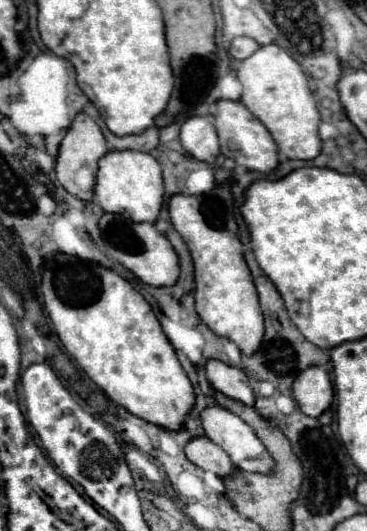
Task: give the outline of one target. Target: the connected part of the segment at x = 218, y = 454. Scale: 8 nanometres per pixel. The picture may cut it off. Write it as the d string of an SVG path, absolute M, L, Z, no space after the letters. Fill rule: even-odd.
M207 436L201 438L193 438L187 446L185 446L185 454L187 458L199 466L201 470L209 470L219 474L221 478L233 474L235 466L231 464L229 456L225 454L225 450L221 450L217 444L213 444Z

